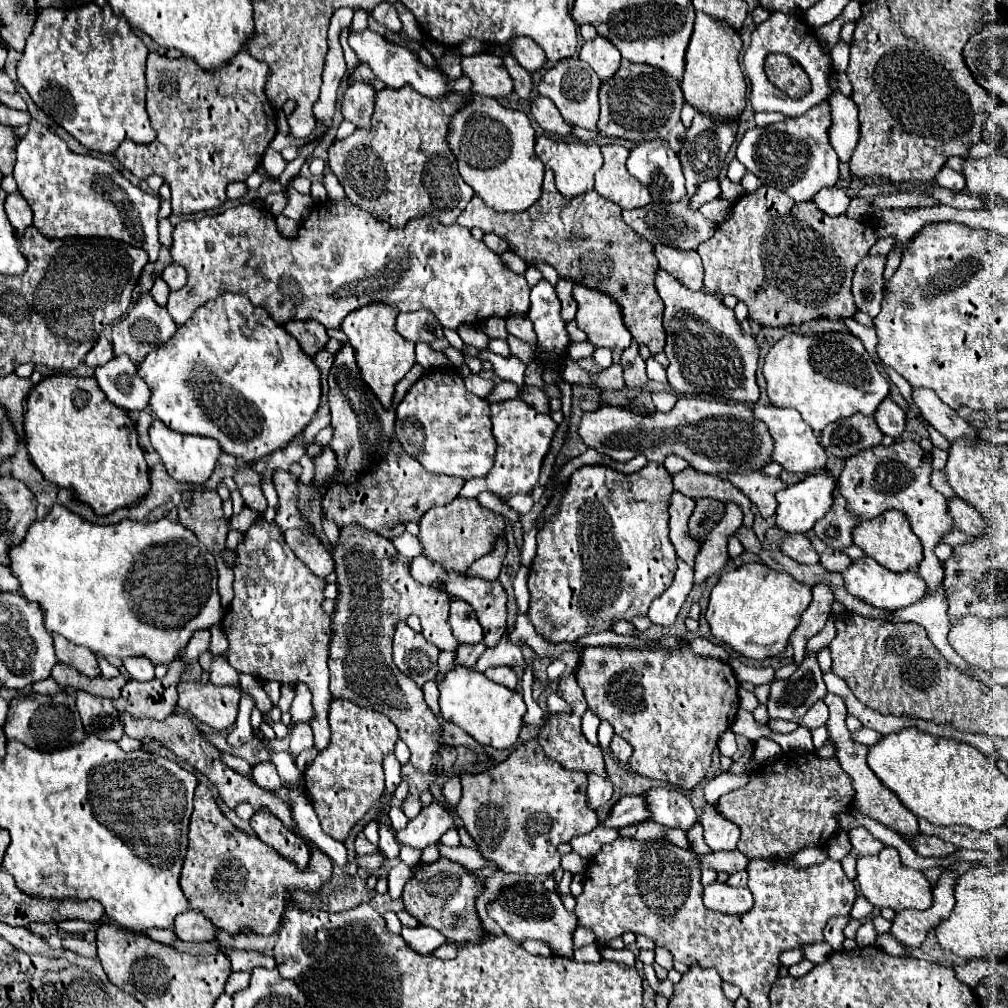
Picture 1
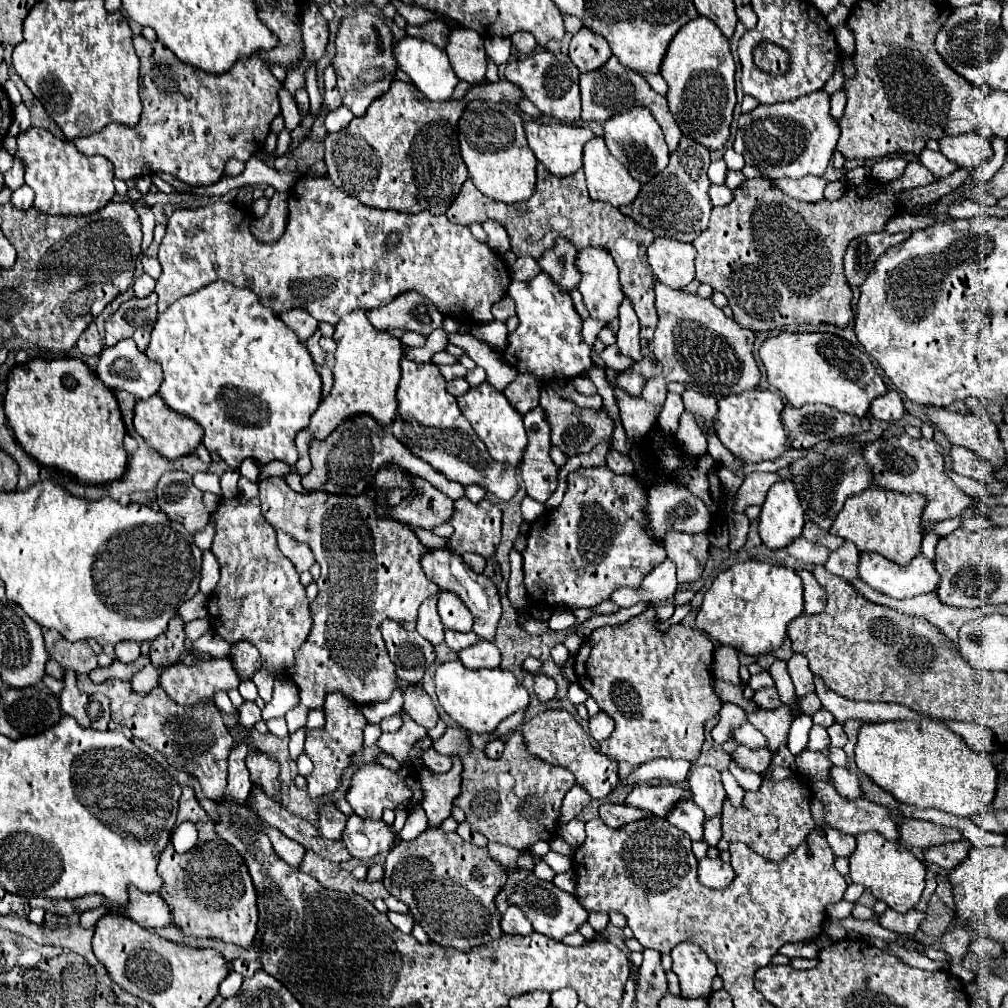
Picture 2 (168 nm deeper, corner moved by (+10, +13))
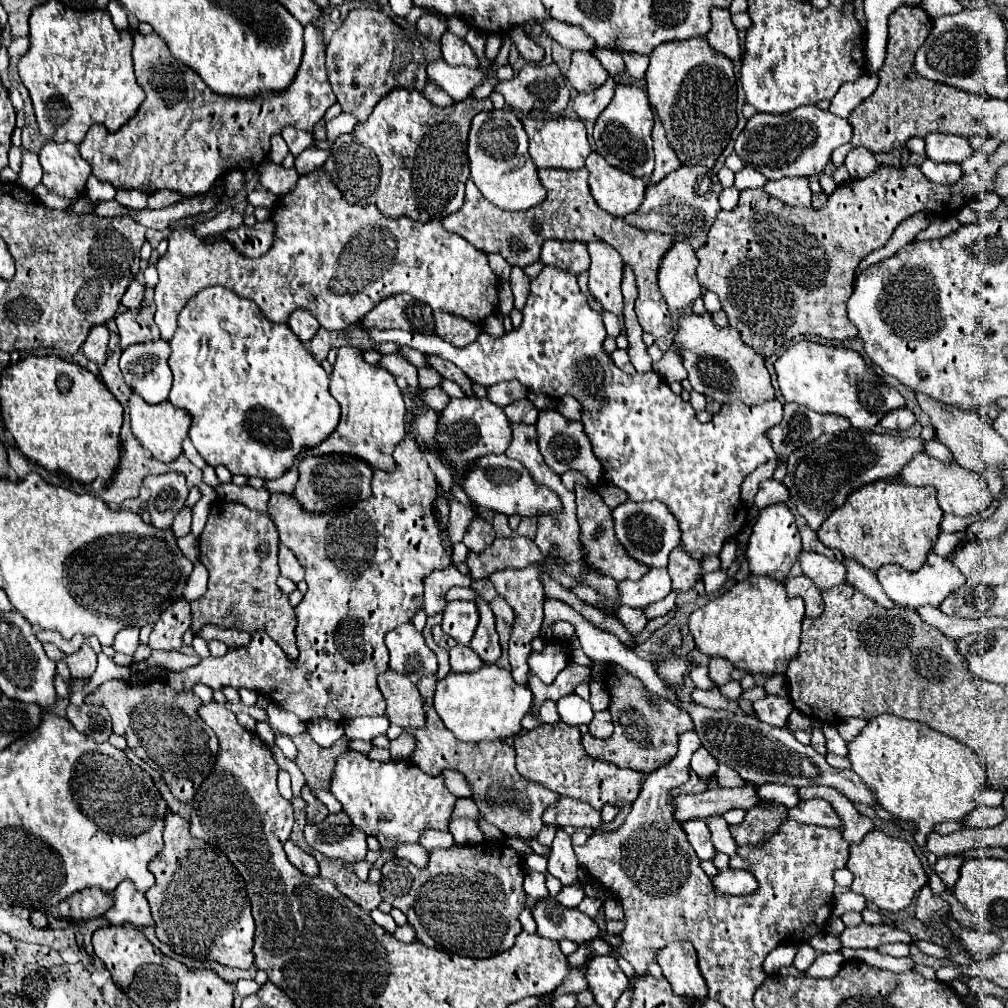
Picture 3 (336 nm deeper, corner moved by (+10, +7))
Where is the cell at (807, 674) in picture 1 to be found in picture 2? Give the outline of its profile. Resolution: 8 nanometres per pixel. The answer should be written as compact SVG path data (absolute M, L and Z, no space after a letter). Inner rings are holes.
M770 686L770 688L760 688L760 690L754 694L752 700L754 700L760 708L764 708L764 710L774 710L774 708L782 706L780 694L778 694L778 690L776 690L774 686Z

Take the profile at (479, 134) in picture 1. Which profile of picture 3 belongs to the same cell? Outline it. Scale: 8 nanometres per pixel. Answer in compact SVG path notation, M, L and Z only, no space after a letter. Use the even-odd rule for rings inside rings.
M512 110L480 112L472 120L468 136L470 176L480 192L502 210L528 210L546 198L546 188L538 180L538 168L528 154L528 136Z

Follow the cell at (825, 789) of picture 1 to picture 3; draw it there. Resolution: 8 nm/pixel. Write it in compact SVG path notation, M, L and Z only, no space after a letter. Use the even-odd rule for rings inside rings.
M772 802L770 806L756 806L746 812L746 818L738 826L730 826L730 832L738 846L744 844L762 844L778 824L788 816L788 808L780 802Z

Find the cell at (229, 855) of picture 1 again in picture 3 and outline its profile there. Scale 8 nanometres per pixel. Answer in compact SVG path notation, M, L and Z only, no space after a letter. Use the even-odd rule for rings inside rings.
M168 812L164 820L164 848L160 856L150 860L150 872L156 882L146 890L146 900L152 910L156 936L160 942L168 944L176 954L190 956L194 960L212 960L230 968L248 970L254 964L254 918L250 912L250 900L246 896L246 884L234 864L216 848L196 842L188 832L188 820L178 814Z

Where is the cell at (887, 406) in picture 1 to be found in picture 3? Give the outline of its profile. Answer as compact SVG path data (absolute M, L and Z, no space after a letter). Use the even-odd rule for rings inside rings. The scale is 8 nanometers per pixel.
M898 408L898 410L888 412L888 414L880 420L880 426L886 428L886 430L906 432L914 422L916 422L916 418L914 418L914 414L912 414L908 408Z

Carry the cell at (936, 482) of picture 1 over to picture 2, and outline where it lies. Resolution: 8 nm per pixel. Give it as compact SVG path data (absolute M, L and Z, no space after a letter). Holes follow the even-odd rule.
M946 470L946 476L962 490L962 492L966 492L966 494L970 494L970 496L988 496L988 488L984 486L984 484L980 484L980 482L974 482L974 480L970 480L970 478L966 478L966 476L958 476L956 472L952 472L952 470Z

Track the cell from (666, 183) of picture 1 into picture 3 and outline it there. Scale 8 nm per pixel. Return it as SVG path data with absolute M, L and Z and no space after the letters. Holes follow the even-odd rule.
M618 80L614 88L614 98L612 102L604 108L604 112L598 116L594 124L594 142L596 142L596 152L602 154L612 166L648 180L652 170L654 170L654 150L652 150L652 110L648 104L646 90L628 82L628 80Z

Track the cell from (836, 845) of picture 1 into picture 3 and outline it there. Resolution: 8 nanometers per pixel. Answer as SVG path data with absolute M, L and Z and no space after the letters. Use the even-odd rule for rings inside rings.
M800 787L798 788L798 794L801 800L822 798L830 802L832 808L836 810L838 818L842 820L842 832L844 832L844 838L850 844L858 842L864 834L868 834L872 830L872 820L866 818L866 816L862 816L846 796L832 787Z

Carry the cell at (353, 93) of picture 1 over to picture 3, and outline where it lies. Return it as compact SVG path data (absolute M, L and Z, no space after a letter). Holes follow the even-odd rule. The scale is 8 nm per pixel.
M352 8L348 16L344 18L342 26L330 38L328 48L326 48L326 68L328 68L330 86L342 110L354 114L358 122L366 122L374 106L380 102L380 98L384 98L394 88L422 92L426 84L426 64L428 62L424 58L424 48L418 42L418 36L412 34L410 38L410 34L402 26L398 26L390 16L386 16L382 10L372 10L372 8Z

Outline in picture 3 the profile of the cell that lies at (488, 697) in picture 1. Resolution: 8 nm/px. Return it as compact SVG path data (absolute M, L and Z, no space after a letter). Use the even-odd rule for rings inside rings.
M482 666L474 672L448 672L436 686L434 708L444 726L462 742L504 740L522 732L520 720L532 708L532 692L514 682L508 670L498 666Z

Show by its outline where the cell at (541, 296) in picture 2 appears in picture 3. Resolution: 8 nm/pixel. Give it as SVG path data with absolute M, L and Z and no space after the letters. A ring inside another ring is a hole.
M544 266L544 270L532 280L526 306L522 308L524 320L520 328L514 328L499 338L482 332L466 348L456 348L438 336L422 336L404 330L362 328L362 332L366 332L374 342L394 342L398 346L410 346L426 354L438 354L442 358L446 356L446 360L454 362L472 382L480 386L494 386L502 380L518 380L530 392L544 392L552 400L560 400L562 396L570 394L580 402L584 432L590 436L594 456L602 464L604 482L624 490L628 500L658 500L666 504L668 510L678 518L682 550L696 562L702 562L708 556L718 556L724 542L734 538L748 518L748 508L740 500L742 480L754 472L756 466L776 458L766 432L770 426L782 420L782 404L778 400L770 400L766 404L748 406L736 400L724 404L708 424L700 424L690 402L684 402L678 394L674 394L656 372L630 376L614 366L610 354L602 346L606 338L602 314L588 306L588 300L580 292L576 280L578 278L572 272L560 270L556 266Z

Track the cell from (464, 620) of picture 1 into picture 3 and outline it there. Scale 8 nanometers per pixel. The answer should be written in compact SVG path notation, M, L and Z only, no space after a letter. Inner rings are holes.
M450 602L444 608L444 620L442 620L442 630L452 636L458 644L468 646L474 630L478 626L478 606L476 602Z

